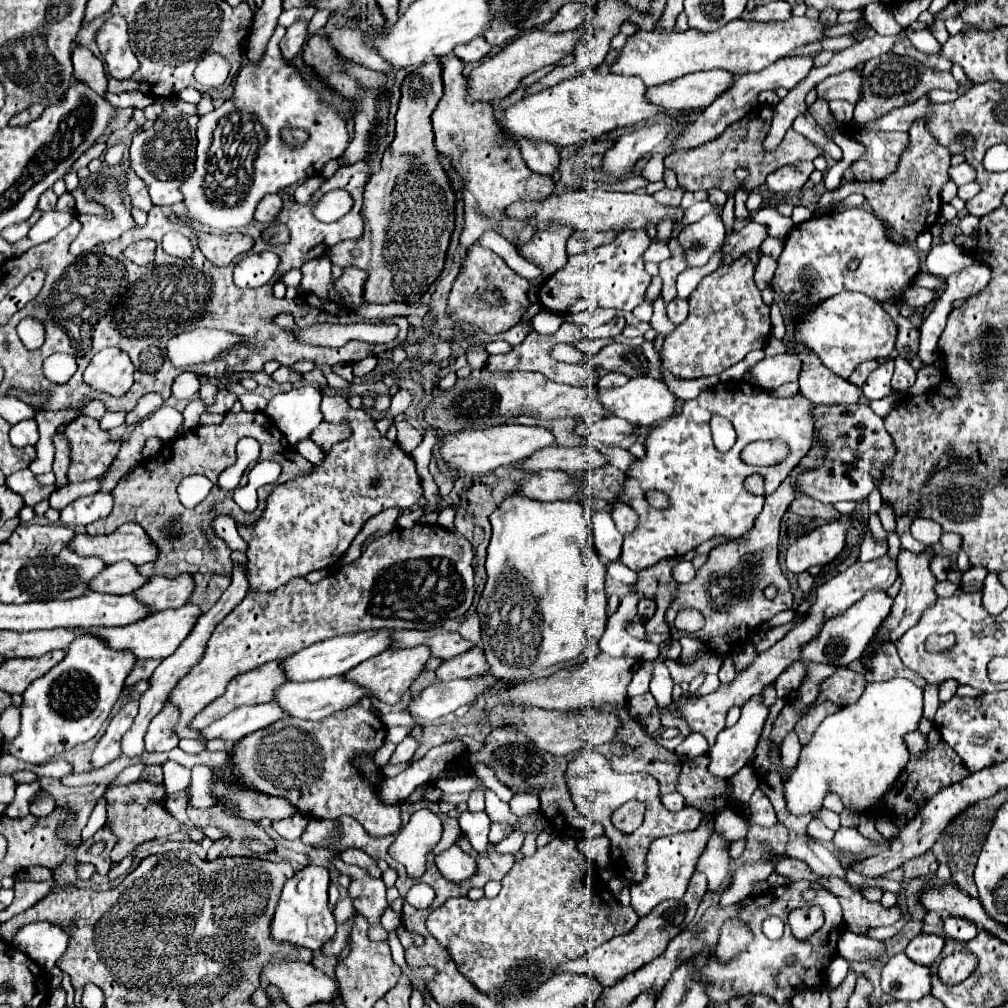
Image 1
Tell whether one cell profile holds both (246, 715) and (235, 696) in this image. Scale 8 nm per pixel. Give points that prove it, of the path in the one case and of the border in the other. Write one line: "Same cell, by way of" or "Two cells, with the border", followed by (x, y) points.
Two cells, with the border (200, 731), (204, 727), (210, 726), (213, 722), (224, 718), (239, 706), (275, 701)

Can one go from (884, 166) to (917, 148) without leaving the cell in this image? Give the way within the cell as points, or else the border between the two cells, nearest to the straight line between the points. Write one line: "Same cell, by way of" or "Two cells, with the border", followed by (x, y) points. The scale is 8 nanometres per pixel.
Two cells, with the border (856, 179), (860, 181), (877, 181), (894, 173), (894, 169), (898, 165), (899, 156), (906, 150), (907, 134)

